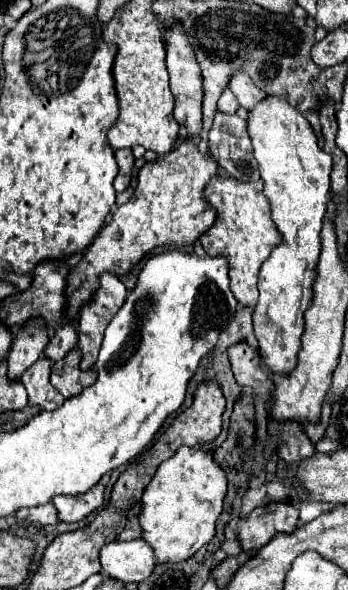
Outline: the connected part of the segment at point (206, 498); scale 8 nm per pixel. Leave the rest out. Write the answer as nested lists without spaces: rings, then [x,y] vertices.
[[[180,446],[172,458],[162,462],[142,494],[142,512],[138,516],[142,538],[152,546],[156,564],[188,560],[208,544],[214,538],[214,524],[222,512],[224,496],[226,476],[210,452]]]

